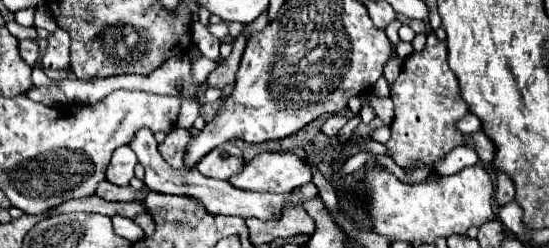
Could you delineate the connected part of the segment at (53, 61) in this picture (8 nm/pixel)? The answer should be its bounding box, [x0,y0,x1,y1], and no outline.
[44,28,70,70]

